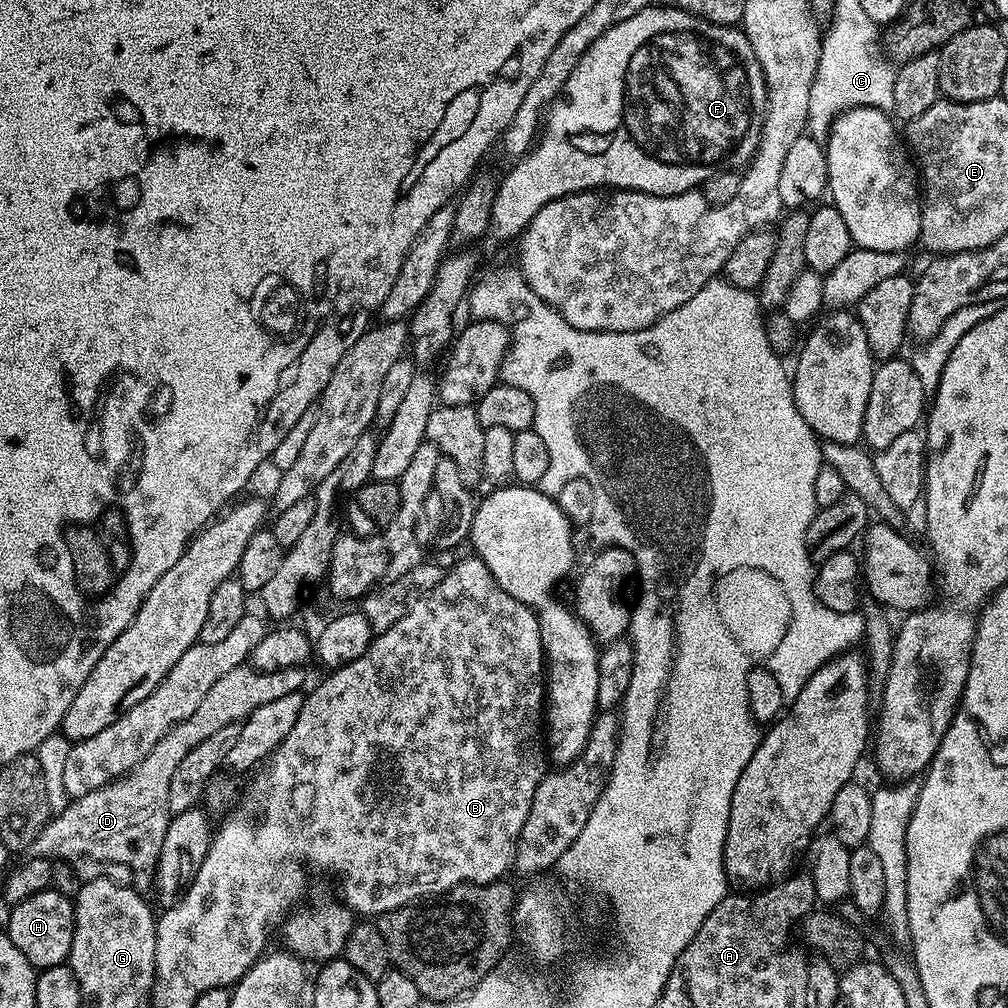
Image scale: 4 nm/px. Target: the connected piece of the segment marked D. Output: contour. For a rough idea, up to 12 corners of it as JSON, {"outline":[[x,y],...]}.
{"outline":[[251,666],[210,686],[119,780],[73,799],[31,855],[156,871],[174,766],[306,682]]}

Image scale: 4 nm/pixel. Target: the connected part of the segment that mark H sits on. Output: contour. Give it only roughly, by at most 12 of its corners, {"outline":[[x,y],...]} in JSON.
{"outline":[[55,890],[11,905],[10,942],[37,970],[67,961],[76,909]]}

